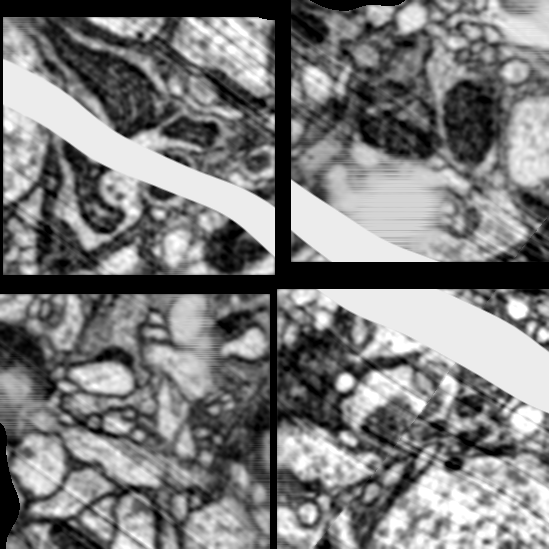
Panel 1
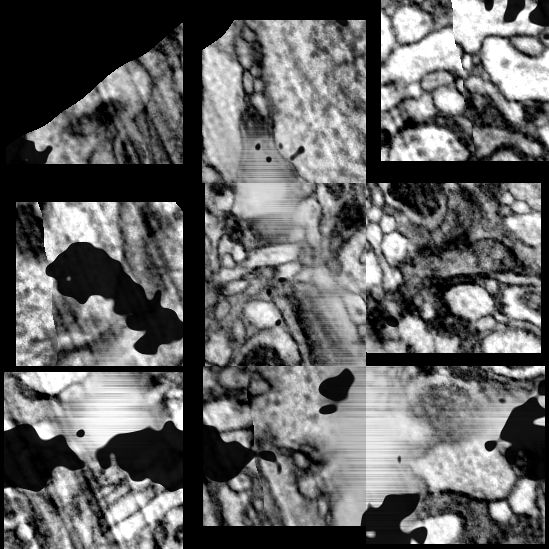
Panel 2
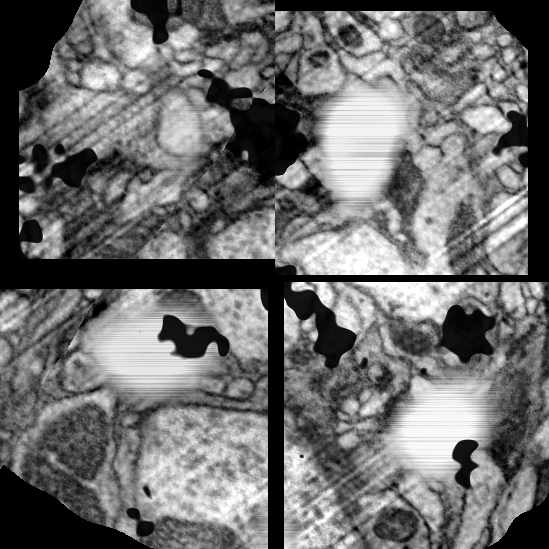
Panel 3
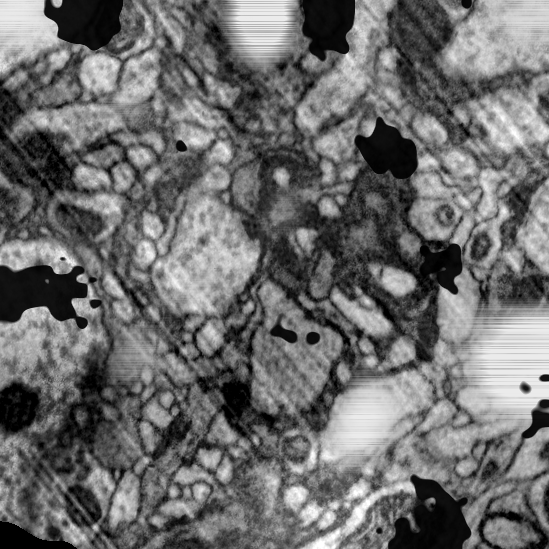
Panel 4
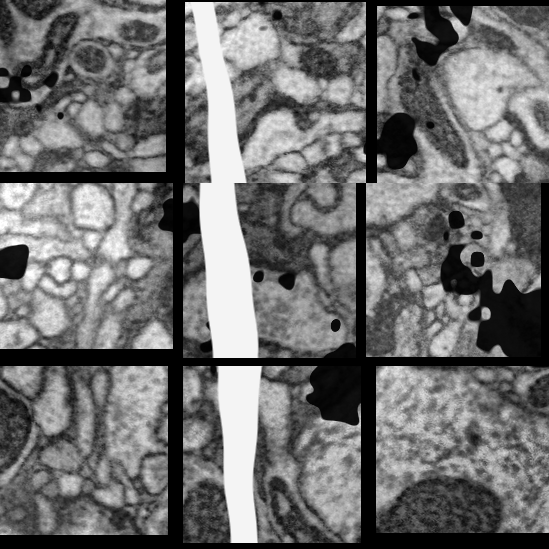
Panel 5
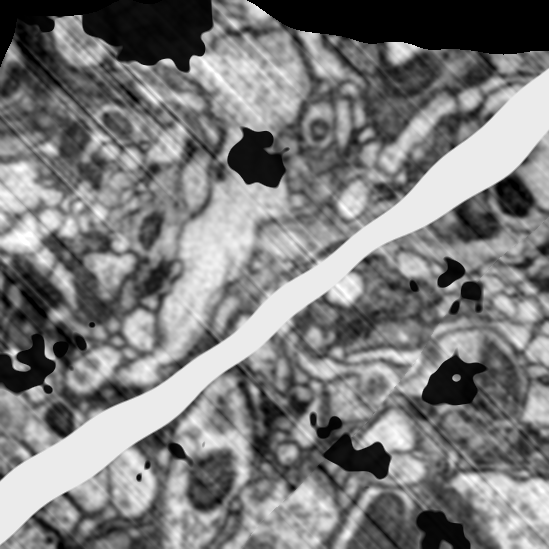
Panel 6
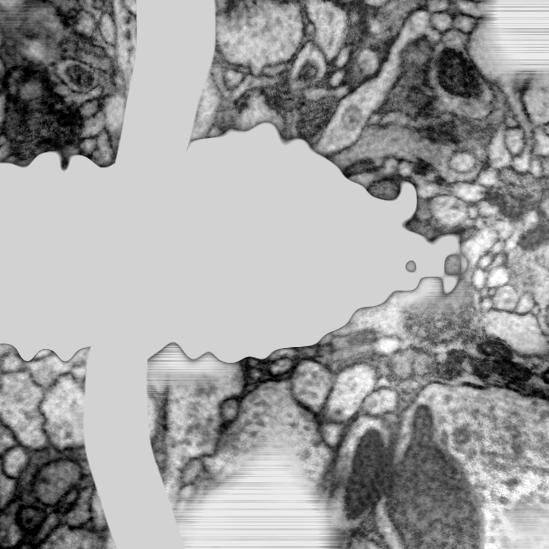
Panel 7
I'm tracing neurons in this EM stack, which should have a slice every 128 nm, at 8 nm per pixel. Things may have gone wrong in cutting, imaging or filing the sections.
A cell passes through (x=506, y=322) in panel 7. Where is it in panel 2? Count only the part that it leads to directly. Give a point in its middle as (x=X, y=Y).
(x=223, y=98)

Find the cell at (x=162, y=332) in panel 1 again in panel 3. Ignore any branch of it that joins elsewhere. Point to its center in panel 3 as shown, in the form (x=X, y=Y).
(x=196, y=96)

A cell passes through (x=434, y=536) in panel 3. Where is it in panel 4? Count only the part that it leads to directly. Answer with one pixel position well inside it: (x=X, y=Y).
(x=125, y=504)

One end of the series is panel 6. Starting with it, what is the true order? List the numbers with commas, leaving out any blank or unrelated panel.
6, 7, 2, 1, 5, 3, 4

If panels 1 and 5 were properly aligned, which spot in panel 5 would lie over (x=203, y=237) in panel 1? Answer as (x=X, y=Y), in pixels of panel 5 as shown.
(x=127, y=102)

